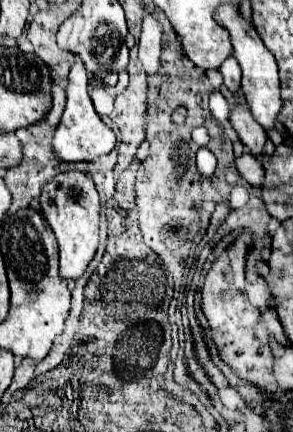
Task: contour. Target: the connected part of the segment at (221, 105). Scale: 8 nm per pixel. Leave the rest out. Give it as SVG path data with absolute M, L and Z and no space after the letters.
M213 91L211 93L211 101L209 101L209 107L211 107L211 113L213 117L223 125L223 127L229 127L229 115L231 115L231 107L227 103L227 99L219 93L219 91Z

